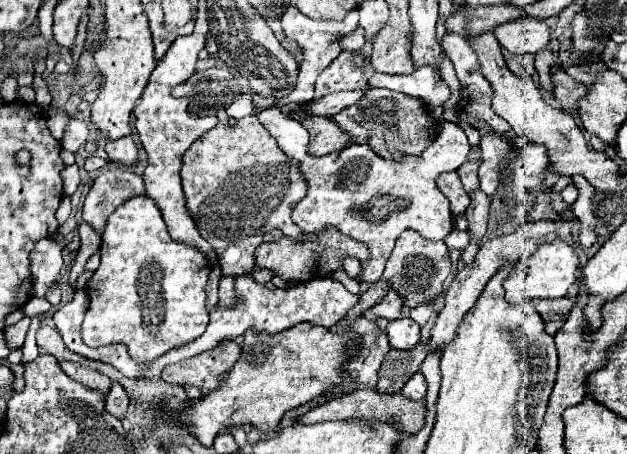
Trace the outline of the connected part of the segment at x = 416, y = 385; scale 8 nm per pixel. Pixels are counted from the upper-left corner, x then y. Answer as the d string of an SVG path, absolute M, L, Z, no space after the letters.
M417 372L407 384L405 384L405 388L403 388L403 392L401 392L405 398L409 398L409 400L423 400L425 398L425 394L427 394L427 390L425 390L425 378L423 378L423 374L421 372Z

